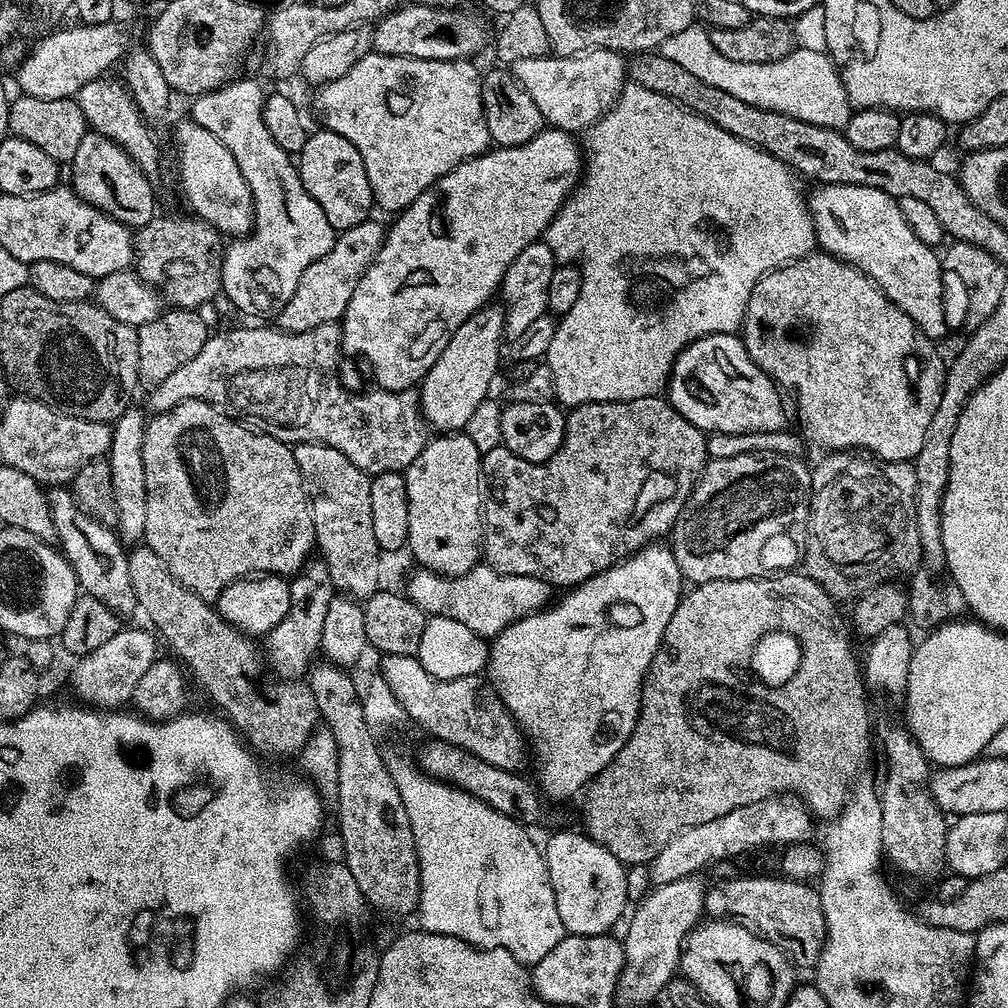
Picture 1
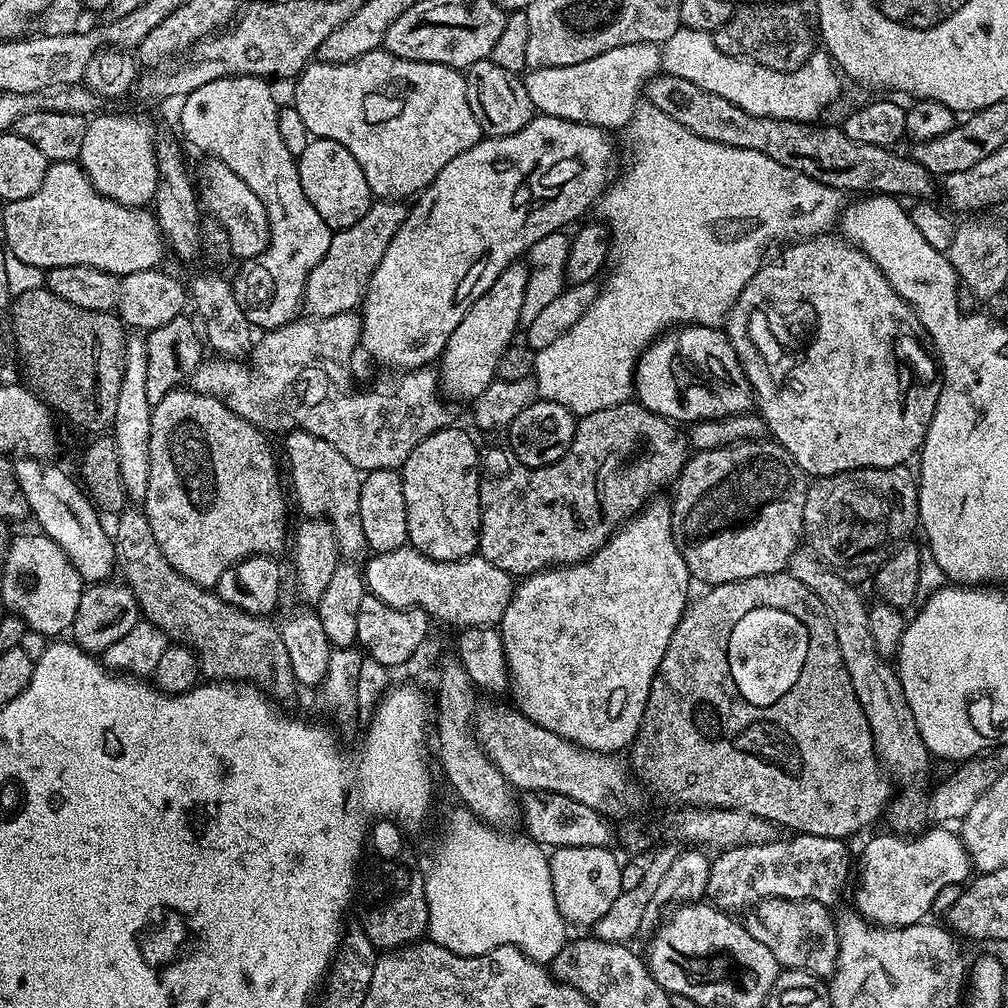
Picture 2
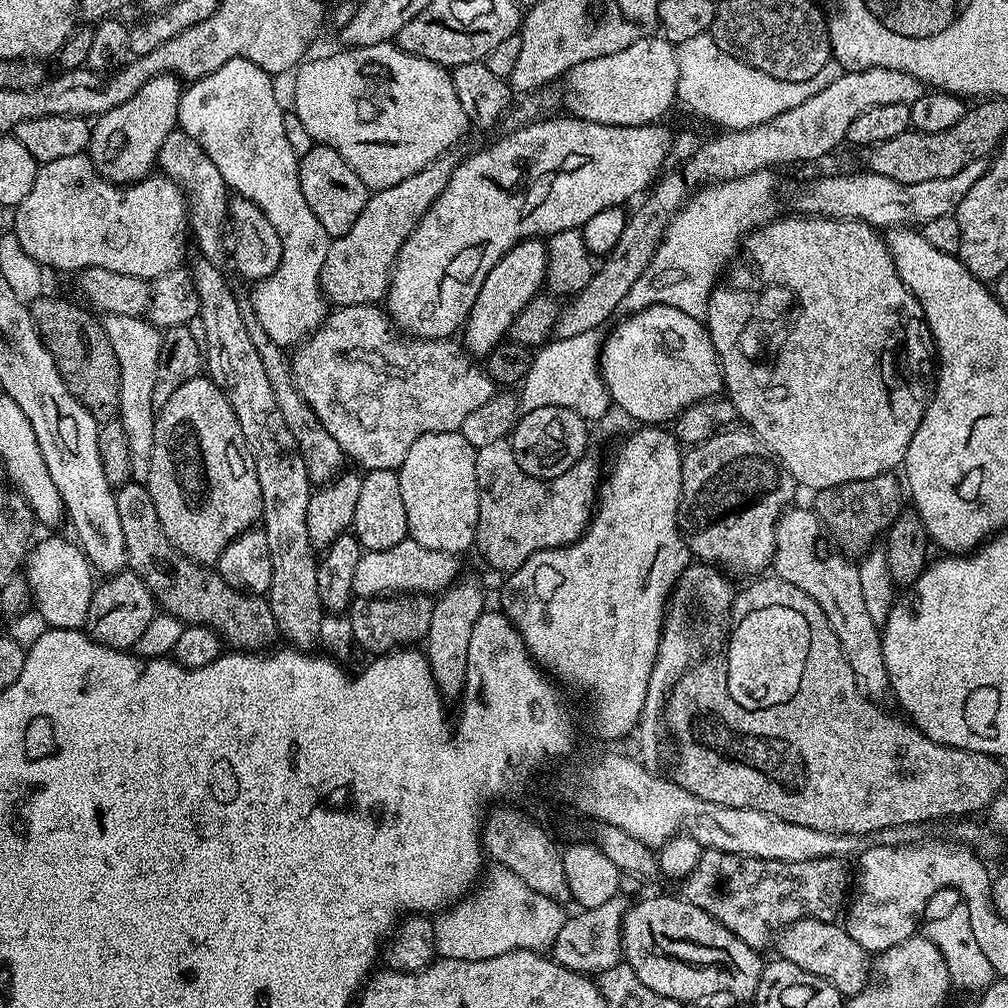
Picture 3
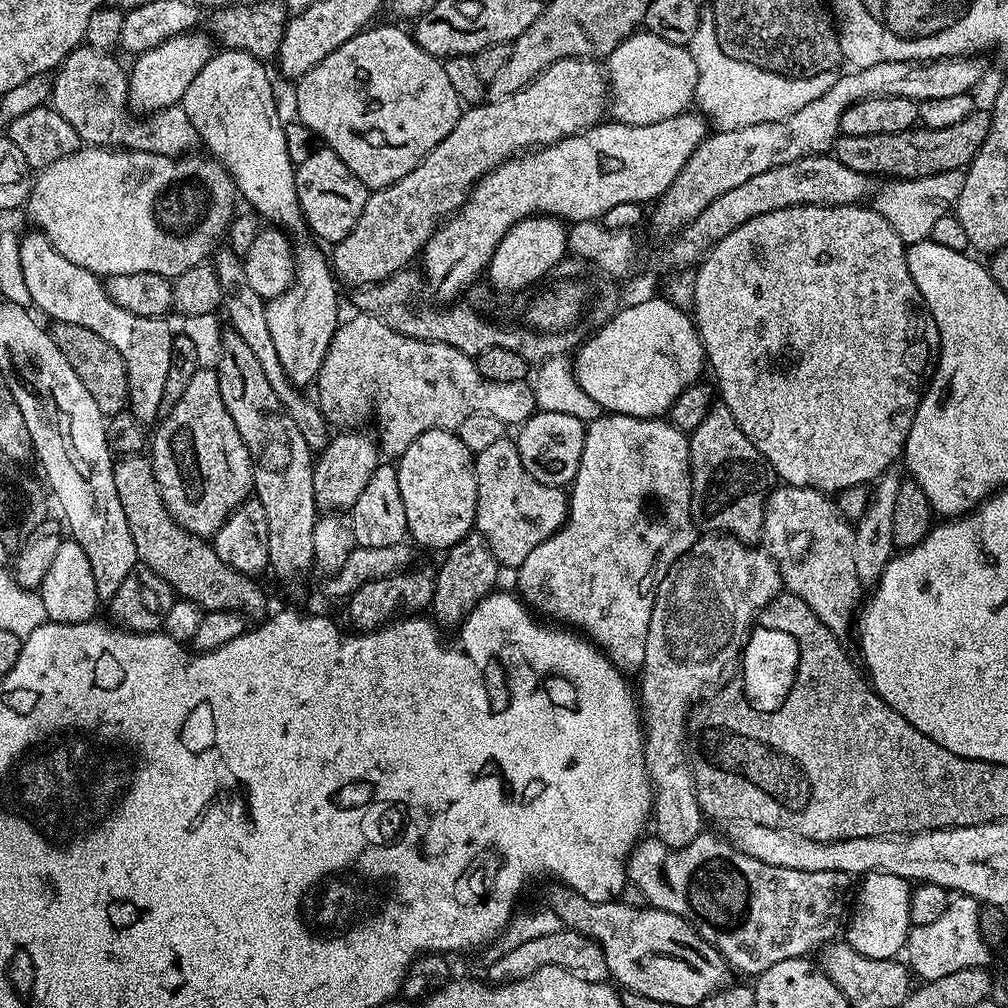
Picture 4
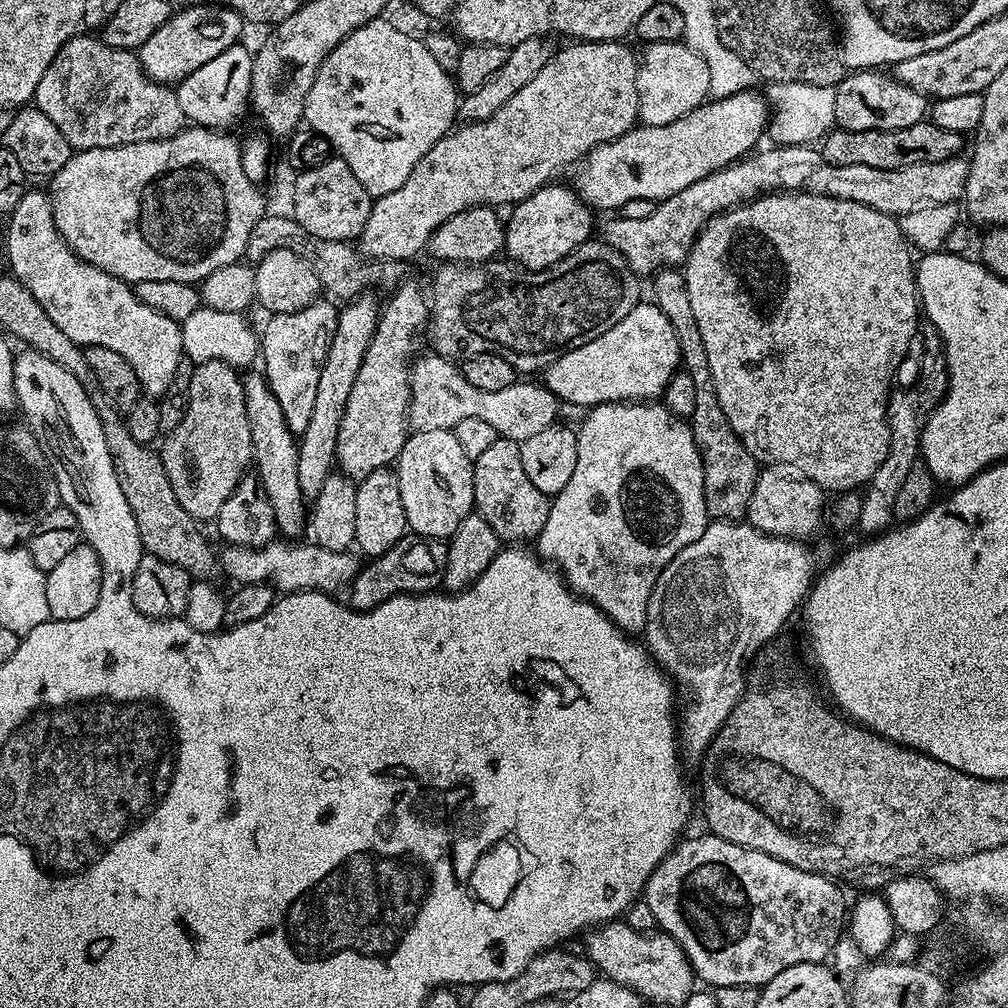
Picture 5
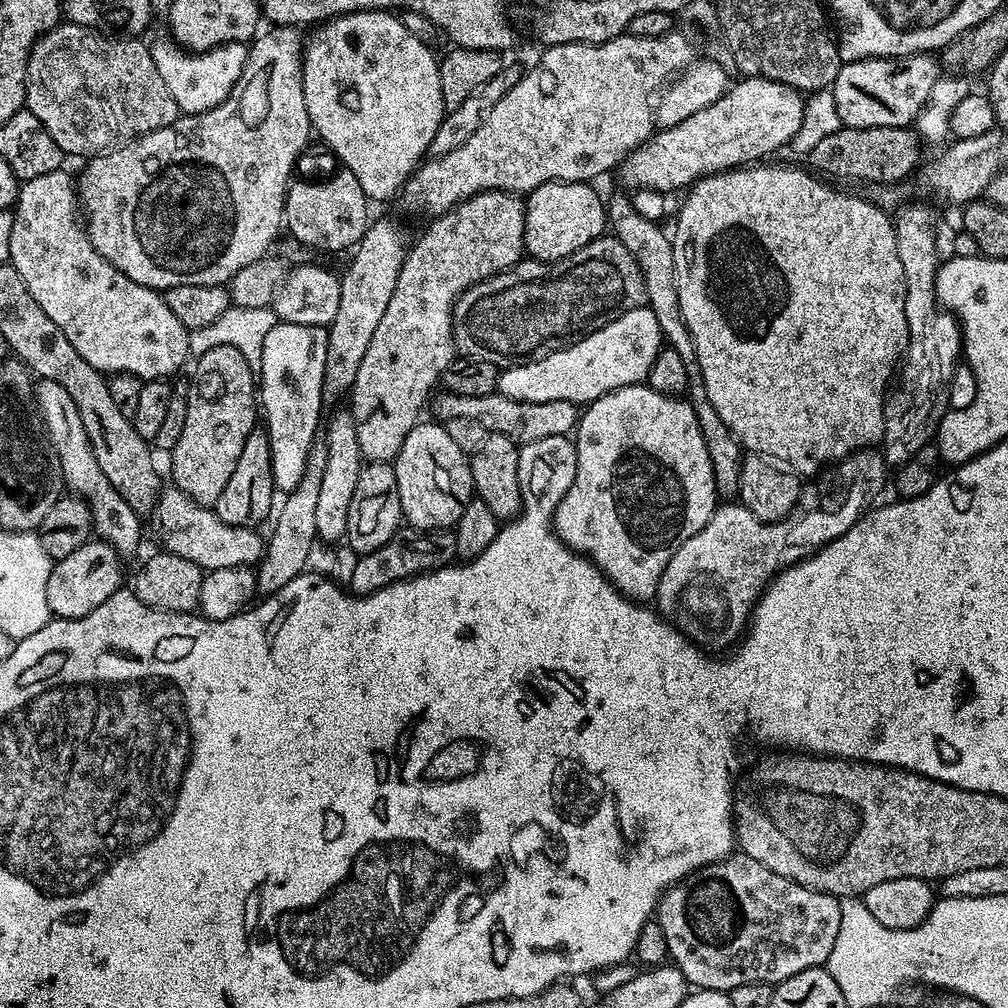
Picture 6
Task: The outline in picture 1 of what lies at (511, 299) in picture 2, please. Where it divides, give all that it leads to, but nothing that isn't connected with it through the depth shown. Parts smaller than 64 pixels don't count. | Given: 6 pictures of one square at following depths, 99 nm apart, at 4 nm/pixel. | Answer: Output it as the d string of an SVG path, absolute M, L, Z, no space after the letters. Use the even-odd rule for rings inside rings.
M489 302L479 308L446 342L446 350L438 354L438 362L430 366L418 385L420 414L429 429L436 434L456 434L476 416L480 403L488 396L496 371L500 368L500 344L504 340L504 308Z

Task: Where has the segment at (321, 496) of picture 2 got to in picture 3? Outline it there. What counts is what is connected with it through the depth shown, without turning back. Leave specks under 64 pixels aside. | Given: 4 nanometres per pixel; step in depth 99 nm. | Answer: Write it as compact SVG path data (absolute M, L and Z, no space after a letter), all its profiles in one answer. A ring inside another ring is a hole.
M251 310L245 311L244 321L246 330L250 334L250 342L254 342L254 350L258 350L258 358L262 358L262 367L266 369L266 378L270 378L270 386L274 390L278 410L282 410L282 418L286 418L286 426L298 442L302 462L306 462L306 474L312 480L313 485L329 484L335 476L340 475L345 467L344 451L340 449L338 442L334 442L330 430L326 430L326 426L322 426L318 414L304 401L302 394L296 389L289 353L285 349L279 348L270 338L270 334L266 334L266 330L262 330L262 322L258 322L258 318Z

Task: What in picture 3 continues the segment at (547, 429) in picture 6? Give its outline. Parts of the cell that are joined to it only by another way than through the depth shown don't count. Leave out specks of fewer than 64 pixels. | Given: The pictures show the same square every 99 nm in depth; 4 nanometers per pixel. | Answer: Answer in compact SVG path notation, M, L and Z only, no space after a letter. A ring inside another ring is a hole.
M375 304L329 311L320 329L291 353L290 363L296 389L304 401L318 414L322 426L330 430L345 457L349 461L357 460L364 470L400 469L402 462L406 462L406 454L410 454L410 446L414 446L420 436L459 432L462 421L498 392L487 371L481 365L479 368L476 365L479 363L455 339L409 338L397 331L385 309Z

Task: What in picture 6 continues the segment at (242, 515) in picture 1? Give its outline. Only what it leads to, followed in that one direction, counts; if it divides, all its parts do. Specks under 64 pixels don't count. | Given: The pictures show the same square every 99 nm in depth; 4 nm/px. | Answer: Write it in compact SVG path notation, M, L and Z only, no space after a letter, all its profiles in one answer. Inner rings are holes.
M217 346L198 357L195 363L196 369L190 375L188 385L186 426L182 426L182 438L178 438L178 446L174 446L170 453L171 483L194 498L194 502L214 506L222 490L226 490L226 482L230 482L230 474L234 474L234 466L238 466L238 457L242 454L242 446L246 446L246 438L257 427L258 380L247 365L246 358L232 346Z

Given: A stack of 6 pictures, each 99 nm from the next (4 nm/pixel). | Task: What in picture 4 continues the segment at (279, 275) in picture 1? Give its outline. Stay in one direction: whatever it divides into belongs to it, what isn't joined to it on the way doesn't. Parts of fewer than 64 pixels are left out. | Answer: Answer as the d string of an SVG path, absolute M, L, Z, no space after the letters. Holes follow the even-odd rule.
M217 51L202 66L198 78L190 82L182 106L194 122L200 144L208 147L211 159L220 161L232 175L243 203L245 200L247 207L269 225L296 237L306 232L296 189L296 165L286 150L285 121L276 113L272 80L264 68L265 61L249 52ZM312 244L295 245L296 276L287 292L266 303L266 322L270 325L282 370L286 370L297 386L305 386L311 380L313 383L319 377L330 342L342 323L340 292L336 289L338 281L329 257L322 249L315 248L320 246Z

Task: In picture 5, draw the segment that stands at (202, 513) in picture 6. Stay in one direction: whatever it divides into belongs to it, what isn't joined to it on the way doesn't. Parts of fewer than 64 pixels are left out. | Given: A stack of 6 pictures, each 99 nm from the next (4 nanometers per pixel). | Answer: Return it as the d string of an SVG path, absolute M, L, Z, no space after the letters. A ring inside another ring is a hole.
M273 542L265 548L243 548L229 544L218 552L218 564L230 579L242 584L271 584L281 593L289 592L327 592L339 593L351 585L352 579L360 573L362 560L351 551L335 552L311 542Z

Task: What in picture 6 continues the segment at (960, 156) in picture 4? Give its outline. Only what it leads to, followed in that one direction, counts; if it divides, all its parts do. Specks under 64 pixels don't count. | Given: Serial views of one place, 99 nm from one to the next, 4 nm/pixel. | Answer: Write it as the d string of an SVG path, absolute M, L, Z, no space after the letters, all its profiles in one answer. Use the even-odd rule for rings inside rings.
M843 126L834 134L826 134L818 146L810 154L811 167L825 177L833 176L836 180L869 180L872 186L892 186L903 176L908 176L916 168L920 158L922 141L911 127L895 128L894 126L878 126L877 128L845 128Z

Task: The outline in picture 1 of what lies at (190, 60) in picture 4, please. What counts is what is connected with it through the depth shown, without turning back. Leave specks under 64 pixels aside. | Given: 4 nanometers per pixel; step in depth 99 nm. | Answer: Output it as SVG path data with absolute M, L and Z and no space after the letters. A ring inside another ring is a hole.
M89 130L82 138L78 151L70 162L72 181L70 187L86 203L102 210L110 218L122 222L133 230L149 224L158 215L156 194L152 190L153 181L133 162L130 154L118 146L118 142L110 142L102 134Z

